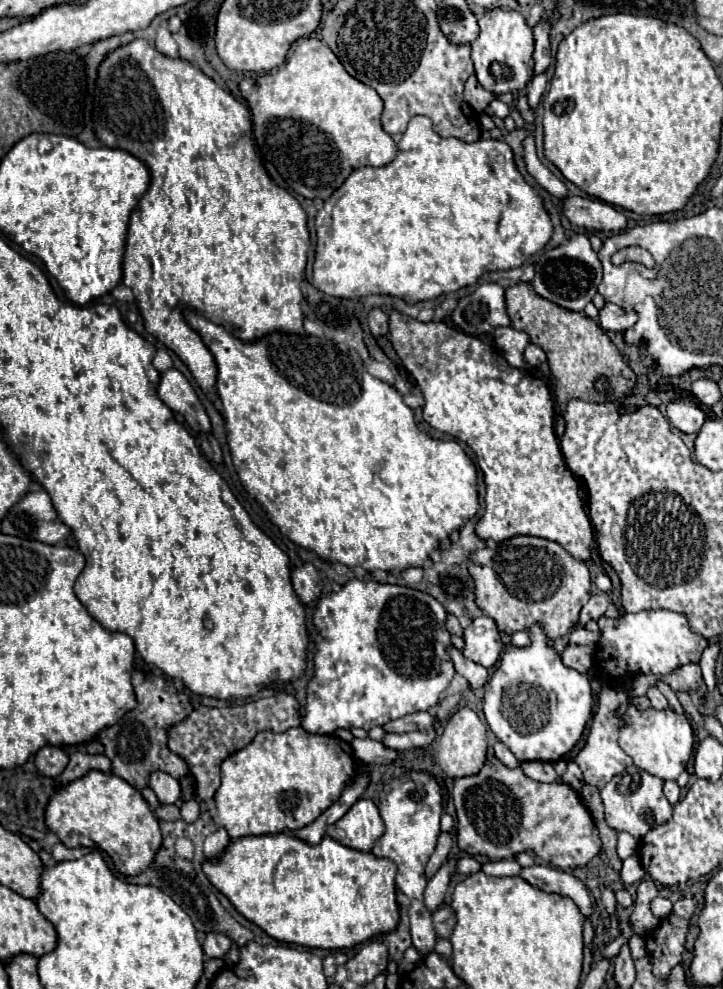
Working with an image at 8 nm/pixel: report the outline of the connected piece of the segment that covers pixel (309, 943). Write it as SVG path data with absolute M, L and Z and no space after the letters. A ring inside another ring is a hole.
M284 832L238 838L230 842L218 860L204 862L202 870L242 916L260 926L278 942L326 950L352 948L378 934L394 932L400 922L394 884L396 864L388 858L378 858L372 852L360 852L342 846L330 836L324 836L324 840L316 846L310 846Z

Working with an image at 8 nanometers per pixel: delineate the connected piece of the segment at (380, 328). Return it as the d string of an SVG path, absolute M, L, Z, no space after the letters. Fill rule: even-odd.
M372 308L368 312L368 324L370 324L370 330L376 338L388 334L388 316L380 308Z

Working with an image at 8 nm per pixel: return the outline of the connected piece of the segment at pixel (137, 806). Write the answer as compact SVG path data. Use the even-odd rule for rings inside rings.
M96 770L54 792L52 800L48 802L46 826L54 830L60 842L68 848L88 846L106 852L112 858L116 870L124 876L136 876L144 872L144 868L152 864L154 854L162 844L158 818L152 814L140 790L114 774Z

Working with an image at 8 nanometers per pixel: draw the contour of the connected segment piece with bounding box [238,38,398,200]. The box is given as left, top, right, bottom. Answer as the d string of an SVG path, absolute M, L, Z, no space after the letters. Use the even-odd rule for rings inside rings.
M302 38L286 64L268 74L244 78L238 84L238 90L250 106L254 138L262 156L272 162L286 184L304 198L326 200L336 188L340 188L340 184L344 184L352 170L364 166L380 168L390 164L396 156L396 142L380 126L384 110L382 98L370 86L352 78L322 40Z

